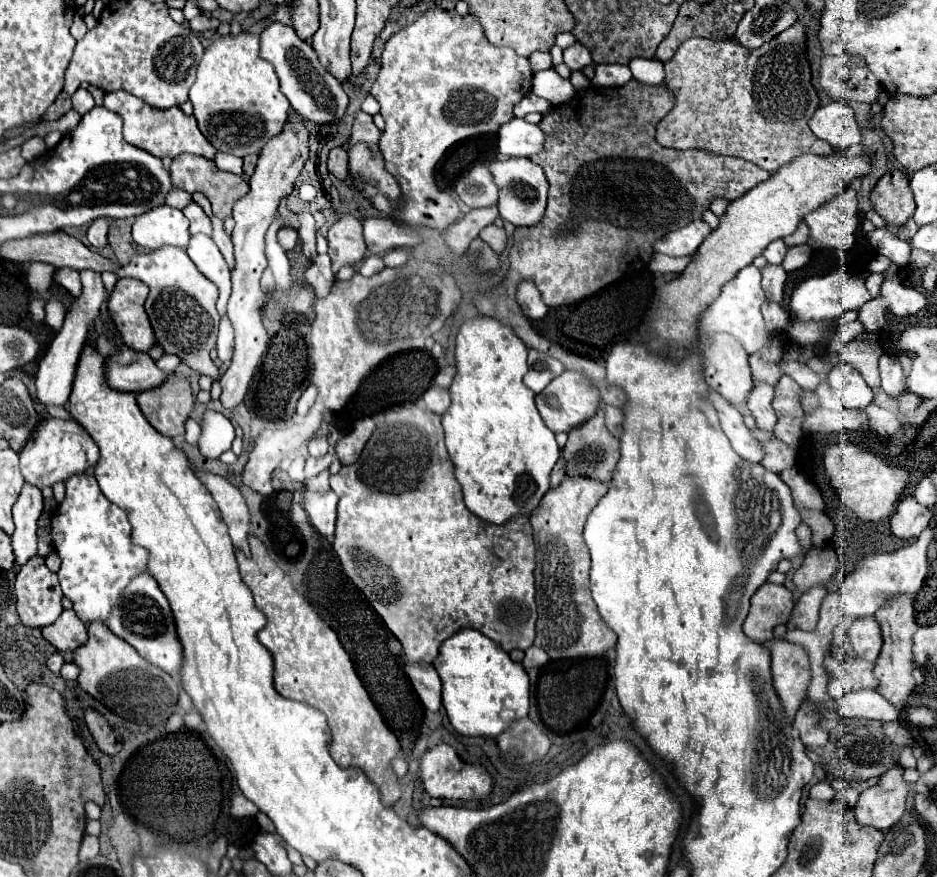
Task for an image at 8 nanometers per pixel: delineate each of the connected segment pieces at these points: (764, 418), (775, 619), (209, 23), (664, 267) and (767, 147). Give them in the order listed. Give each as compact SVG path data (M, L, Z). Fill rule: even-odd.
M755 385L747 399L747 409L751 411L755 423L761 431L773 431L773 427L777 423L777 415L771 407L771 399L773 399L771 385Z
M765 583L761 585L755 595L751 597L751 609L749 609L749 615L743 623L743 631L749 639L757 641L757 643L767 643L767 641L773 641L773 629L779 625L779 623L787 623L789 617L791 617L791 611L793 611L793 599L791 599L791 591L785 587L785 585L773 585L773 583Z
M201 13L201 15L197 15L195 19L189 21L189 27L191 27L191 31L195 31L195 33L203 33L203 31L207 31L207 29L217 29L217 27L219 27L219 21L217 21L215 17L207 15L207 13Z
M655 253L649 261L649 269L663 271L663 273L681 273L689 261L691 257L667 257L667 255Z
M795 23L775 39L755 51L741 49L735 39L707 41L687 39L671 61L665 63L665 81L677 95L675 107L657 125L657 143L673 149L705 149L717 155L747 159L761 169L775 173L781 165L801 153L831 155L835 149L817 139L809 129L809 119L819 107L819 97L811 85L811 71L805 55L805 27Z

